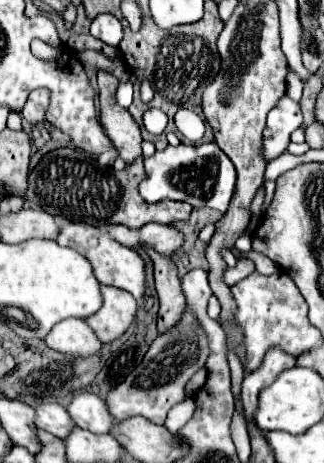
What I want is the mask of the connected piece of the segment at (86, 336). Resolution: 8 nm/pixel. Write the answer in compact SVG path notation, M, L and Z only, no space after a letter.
M64 319L48 333L44 341L50 349L72 357L90 357L102 349L102 341L84 319Z

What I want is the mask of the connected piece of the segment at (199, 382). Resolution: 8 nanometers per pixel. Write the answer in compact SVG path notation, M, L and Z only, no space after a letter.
M200 369L200 371L192 377L192 381L188 383L186 393L188 393L188 395L194 395L198 389L202 389L202 387L204 387L204 383L206 383L206 369Z

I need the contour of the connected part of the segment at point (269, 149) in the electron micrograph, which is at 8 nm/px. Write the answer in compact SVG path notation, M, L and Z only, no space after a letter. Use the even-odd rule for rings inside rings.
M284 95L268 113L268 123L262 133L262 153L266 161L276 159L288 147L290 133L301 127L302 122L300 105Z

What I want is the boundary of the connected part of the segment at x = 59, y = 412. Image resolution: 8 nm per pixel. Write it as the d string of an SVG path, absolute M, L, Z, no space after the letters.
M44 403L36 407L36 425L38 429L44 429L60 439L66 439L70 431L74 429L74 423L68 415L68 411L58 403Z

